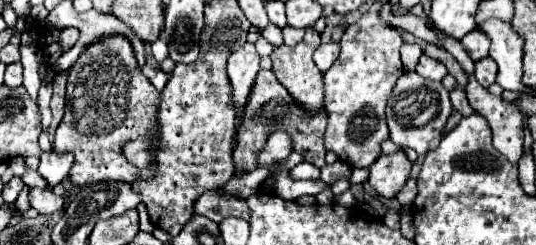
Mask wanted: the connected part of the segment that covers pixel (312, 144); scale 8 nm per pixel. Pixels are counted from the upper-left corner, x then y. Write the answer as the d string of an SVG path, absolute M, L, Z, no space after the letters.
M260 70L254 80L254 90L250 92L246 106L242 108L242 122L234 136L234 156L232 156L234 168L236 168L234 176L242 176L242 174L256 170L258 150L262 150L262 146L264 146L266 134L272 134L274 130L286 130L294 142L294 152L302 154L304 162L310 162L310 164L322 168L326 164L324 162L326 148L324 148L324 140L322 140L326 122L328 122L328 114L324 108L310 114L308 110L298 106L294 102L294 98L290 98L290 92L276 80L272 70Z

